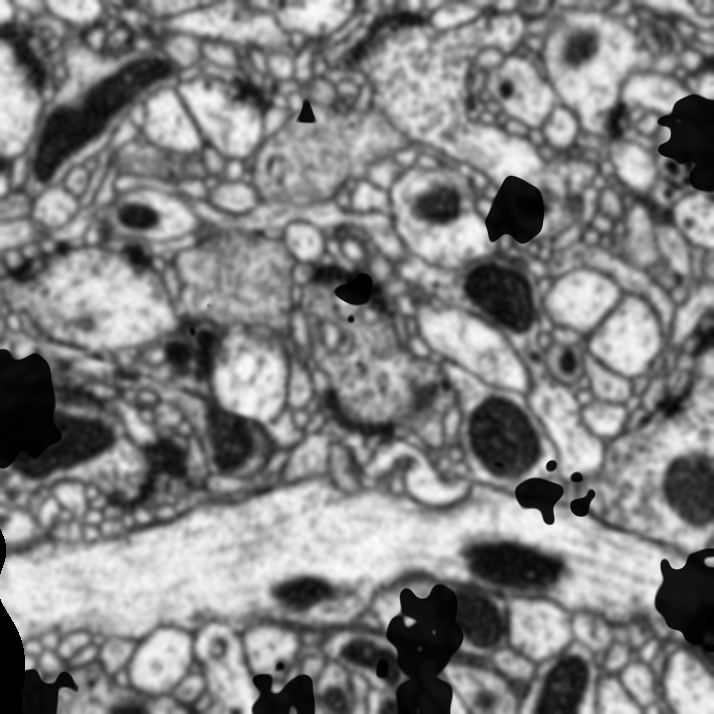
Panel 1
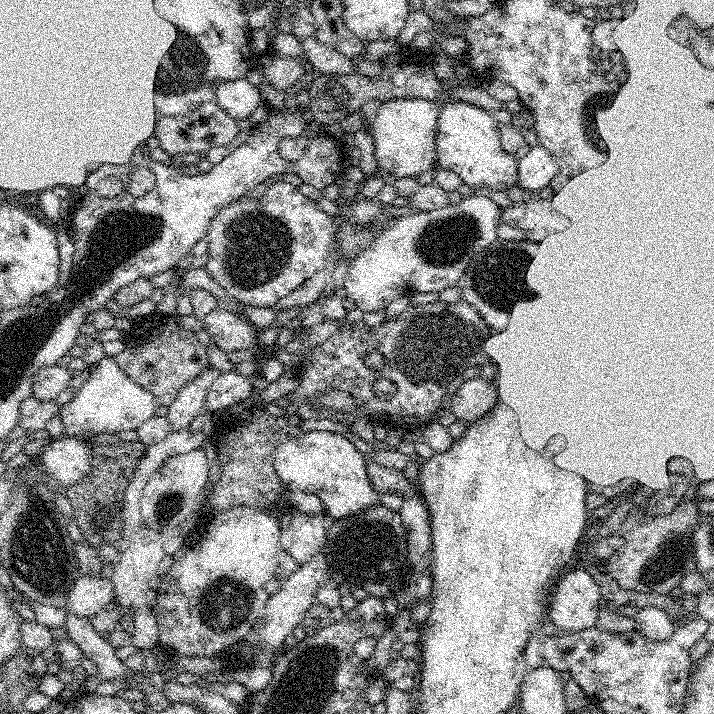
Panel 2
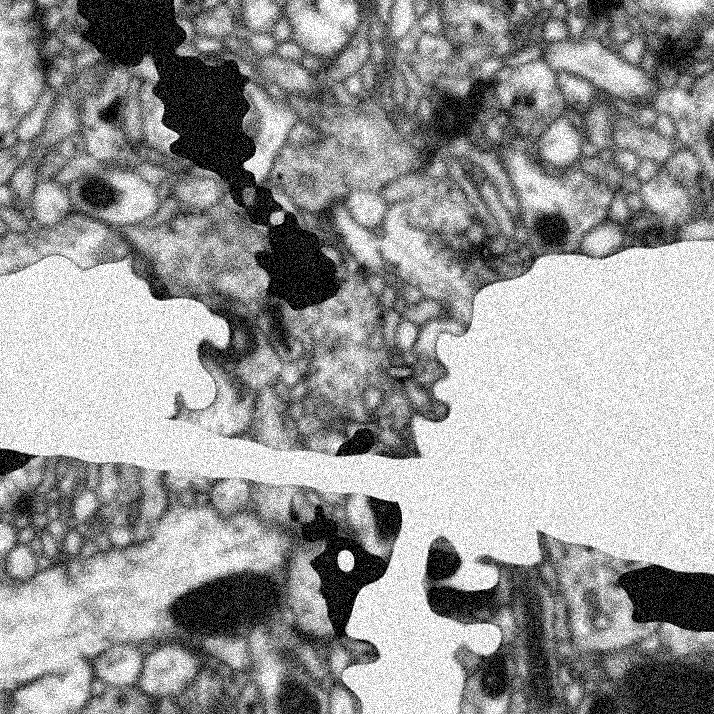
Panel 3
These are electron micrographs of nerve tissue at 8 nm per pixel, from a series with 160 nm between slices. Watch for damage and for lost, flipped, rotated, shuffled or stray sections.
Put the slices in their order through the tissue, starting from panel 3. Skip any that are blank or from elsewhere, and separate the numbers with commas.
3, 1, 2

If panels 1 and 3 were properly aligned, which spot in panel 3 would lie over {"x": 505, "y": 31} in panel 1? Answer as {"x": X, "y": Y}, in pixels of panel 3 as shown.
{"x": 524, "y": 39}

